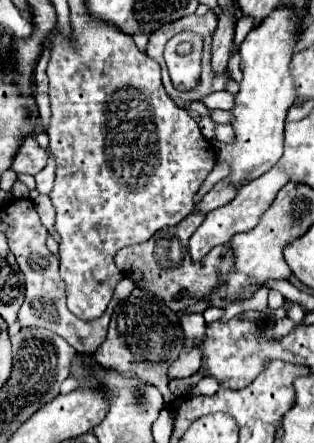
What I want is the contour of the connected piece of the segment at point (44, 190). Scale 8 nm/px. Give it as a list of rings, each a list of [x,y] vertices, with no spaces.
[[[50,156],[48,160],[48,166],[44,170],[40,170],[34,178],[36,178],[36,190],[40,194],[48,194],[50,188],[52,188],[52,182],[55,180],[55,171],[56,171],[56,160]]]

